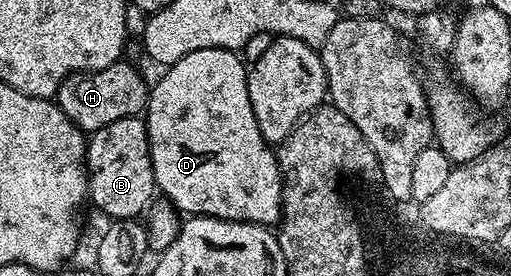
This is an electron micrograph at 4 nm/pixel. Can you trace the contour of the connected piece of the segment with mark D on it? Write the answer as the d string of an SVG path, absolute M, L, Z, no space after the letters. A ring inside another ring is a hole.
M203 48L199 52L191 52L183 56L173 66L164 71L165 74L157 83L152 83L149 100L145 104L143 117L147 136L149 137L149 155L153 165L153 185L161 190L174 208L185 216L202 218L222 218L232 222L256 222L258 226L272 227L281 221L281 170L277 166L277 155L274 147L266 142L263 132L259 132L259 124L255 120L255 112L251 108L251 96L247 92L247 66L234 51L223 48Z

